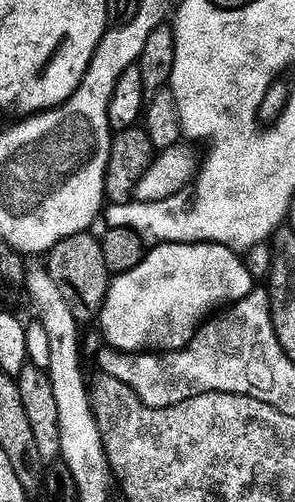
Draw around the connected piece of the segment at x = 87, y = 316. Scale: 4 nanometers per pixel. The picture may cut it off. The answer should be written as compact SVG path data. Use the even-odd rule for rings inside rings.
M94 232L78 233L72 237L61 239L46 254L46 276L53 279L53 283L61 291L69 311L80 323L94 322L103 311L103 304L107 298L107 288L111 285L113 274L105 267L105 257L101 255L101 243Z

